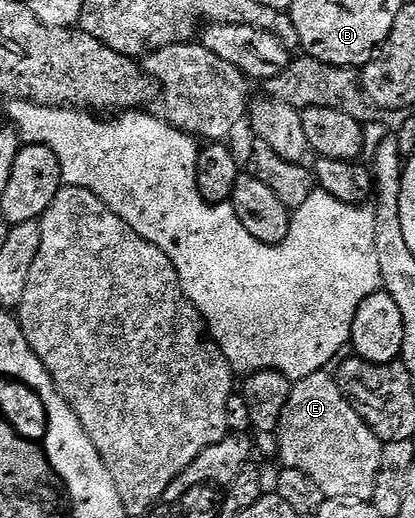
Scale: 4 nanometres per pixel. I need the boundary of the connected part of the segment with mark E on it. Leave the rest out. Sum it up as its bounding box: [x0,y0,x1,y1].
[277,371,384,501]

